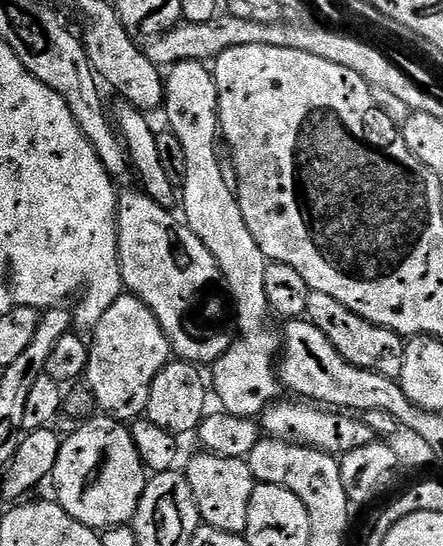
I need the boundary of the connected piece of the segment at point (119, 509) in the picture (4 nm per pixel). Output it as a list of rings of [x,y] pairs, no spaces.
[[[103,414],[93,415],[81,424],[84,425],[77,432],[65,435],[60,445],[58,462],[50,477],[50,484],[56,487],[54,499],[64,507],[66,514],[70,514],[70,518],[82,522],[88,528],[103,530],[119,524],[128,524],[138,510],[138,502],[150,479],[150,473],[138,454],[138,446],[134,446],[131,427]]]

